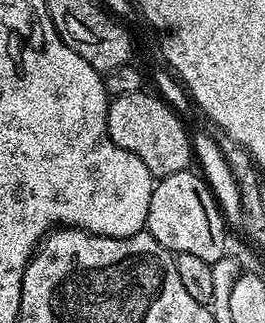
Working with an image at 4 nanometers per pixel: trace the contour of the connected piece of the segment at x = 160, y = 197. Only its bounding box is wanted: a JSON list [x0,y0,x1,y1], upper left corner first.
[145,168,226,262]

